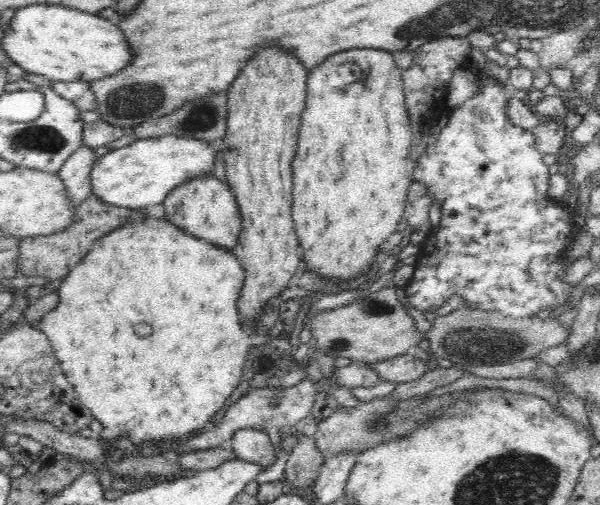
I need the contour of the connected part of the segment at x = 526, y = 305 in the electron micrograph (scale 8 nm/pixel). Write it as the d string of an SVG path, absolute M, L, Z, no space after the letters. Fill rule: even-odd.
M483 75L481 80L477 81L477 84L478 91L473 95L473 98L452 109L449 122L442 128L442 132L437 139L429 141L429 145L418 159L416 167L414 167L414 171L410 175L412 181L424 184L428 194L434 196L434 200L436 200L434 201L434 205L440 205L442 219L440 219L438 227L431 227L429 237L423 242L422 248L417 251L417 254L412 259L413 276L410 279L410 283L405 287L408 297L407 301L424 313L427 311L434 312L435 309L442 307L444 303L448 303L452 295L460 295L460 297L464 298L465 307L484 311L499 311L512 319L534 317L534 315L538 315L539 311L544 310L548 312L556 311L560 305L564 305L564 303L570 301L570 295L572 295L572 291L575 289L575 287L570 287L564 281L564 275L568 273L569 267L562 261L562 257L564 257L568 245L574 241L574 237L572 237L573 226L579 224L580 220L576 219L574 211L567 209L567 207L562 207L557 201L552 202L550 197L548 197L551 178L548 171L549 166L544 163L542 155L537 151L533 131L512 125L508 121L504 111L506 102L508 101L508 96L504 94L503 87L505 85L500 85L498 82L488 78L488 76Z

